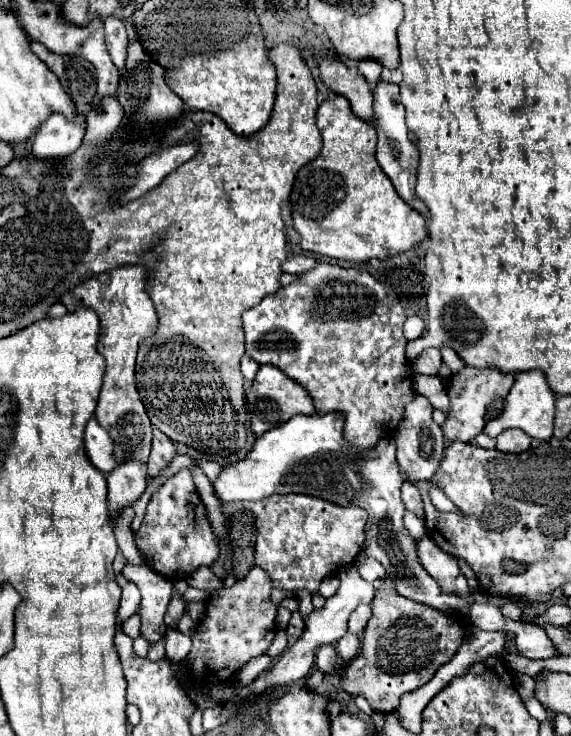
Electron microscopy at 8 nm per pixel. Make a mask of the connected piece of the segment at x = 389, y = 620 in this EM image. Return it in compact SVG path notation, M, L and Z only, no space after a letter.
M386 578L384 586L376 592L372 600L372 618L366 624L362 648L356 660L346 666L346 674L342 676L342 688L350 694L364 694L374 712L394 712L400 706L400 698L420 686L424 686L440 666L450 662L460 644L464 642L468 626L458 622L454 616L444 616L444 612L436 612L436 608L428 608L426 604L416 604L396 592L392 582Z

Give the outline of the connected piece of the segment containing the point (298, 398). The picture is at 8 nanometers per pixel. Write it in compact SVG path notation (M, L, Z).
M270 364L260 366L246 394L246 400L248 400L248 412L252 414L252 420L250 420L252 430L256 436L262 436L264 432L288 422L296 414L316 414L312 398L304 392L304 388L300 388L300 384L296 384L294 380L288 380L288 376L280 372L280 368L272 368Z

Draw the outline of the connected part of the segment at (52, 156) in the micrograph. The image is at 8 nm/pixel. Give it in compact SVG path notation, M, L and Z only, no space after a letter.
M52 114L34 138L32 156L36 160L68 160L68 156L80 148L84 132L84 116L66 120L60 114Z

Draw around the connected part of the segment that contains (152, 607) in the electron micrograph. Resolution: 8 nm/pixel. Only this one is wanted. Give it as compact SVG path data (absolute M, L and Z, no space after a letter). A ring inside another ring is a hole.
M126 566L122 570L124 578L132 580L140 592L142 592L142 602L140 602L140 618L142 618L142 638L148 642L158 642L164 632L164 614L168 608L168 602L172 598L172 580L160 576L154 572L150 566Z

